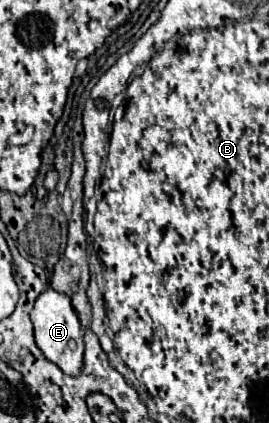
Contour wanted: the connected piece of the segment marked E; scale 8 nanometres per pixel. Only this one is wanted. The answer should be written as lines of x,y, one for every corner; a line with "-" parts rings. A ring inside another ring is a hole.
48,287
44,293
38,295
34,309
30,311
30,319
34,323
36,345
46,355
46,359
56,363
66,375
78,375
82,371
82,355
84,355
82,337
84,337
84,331
80,327
76,311
70,303
70,297

